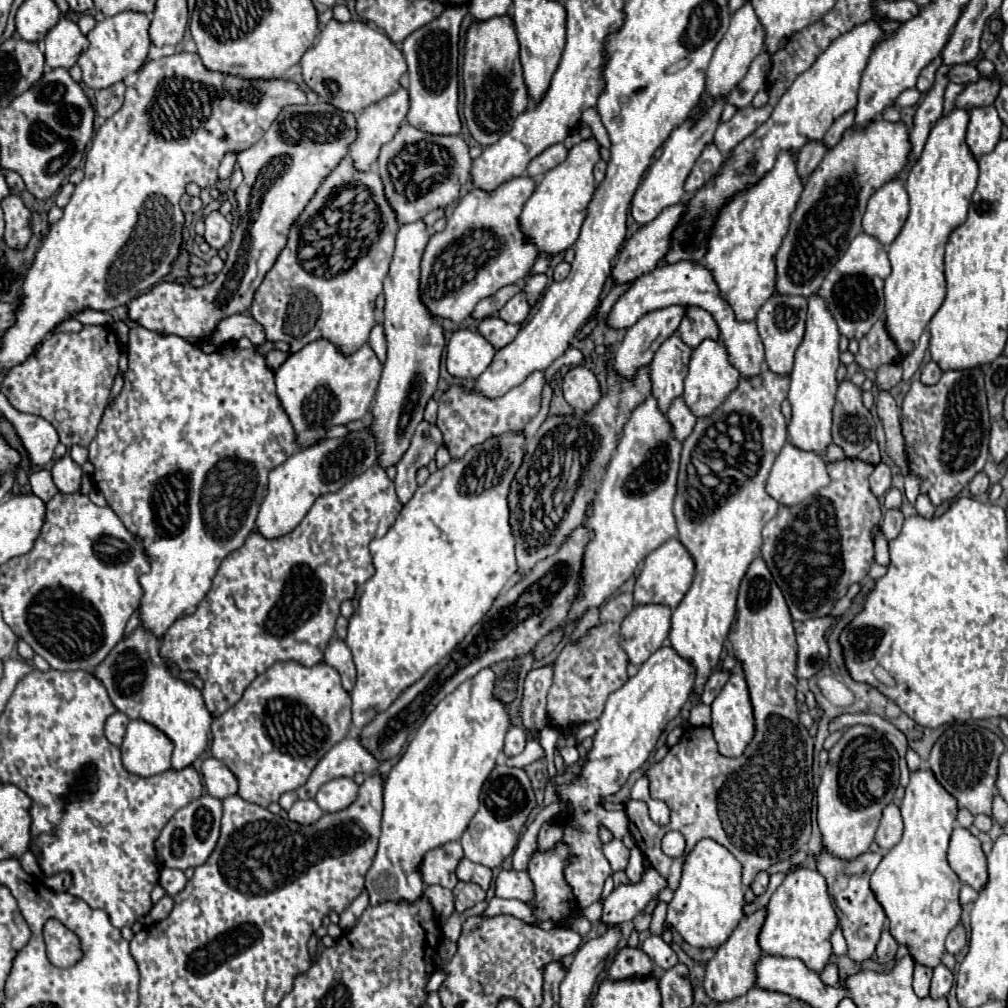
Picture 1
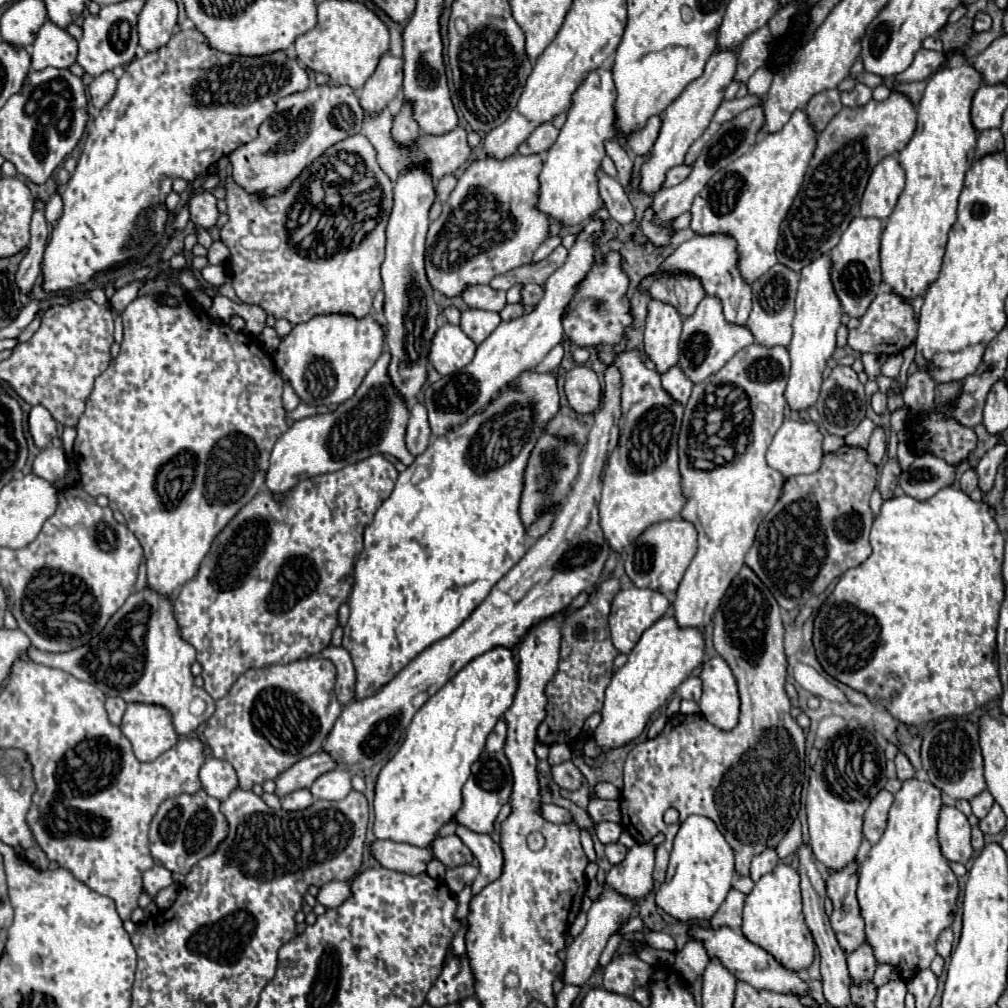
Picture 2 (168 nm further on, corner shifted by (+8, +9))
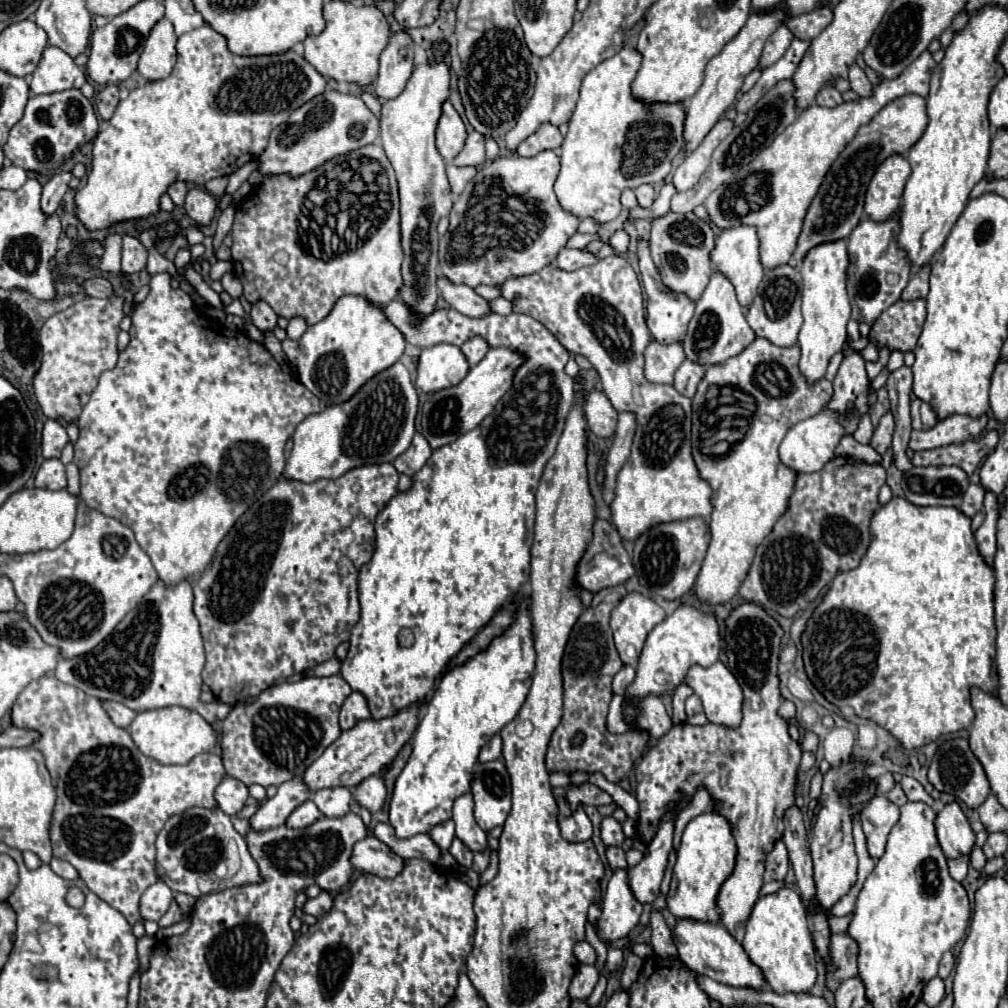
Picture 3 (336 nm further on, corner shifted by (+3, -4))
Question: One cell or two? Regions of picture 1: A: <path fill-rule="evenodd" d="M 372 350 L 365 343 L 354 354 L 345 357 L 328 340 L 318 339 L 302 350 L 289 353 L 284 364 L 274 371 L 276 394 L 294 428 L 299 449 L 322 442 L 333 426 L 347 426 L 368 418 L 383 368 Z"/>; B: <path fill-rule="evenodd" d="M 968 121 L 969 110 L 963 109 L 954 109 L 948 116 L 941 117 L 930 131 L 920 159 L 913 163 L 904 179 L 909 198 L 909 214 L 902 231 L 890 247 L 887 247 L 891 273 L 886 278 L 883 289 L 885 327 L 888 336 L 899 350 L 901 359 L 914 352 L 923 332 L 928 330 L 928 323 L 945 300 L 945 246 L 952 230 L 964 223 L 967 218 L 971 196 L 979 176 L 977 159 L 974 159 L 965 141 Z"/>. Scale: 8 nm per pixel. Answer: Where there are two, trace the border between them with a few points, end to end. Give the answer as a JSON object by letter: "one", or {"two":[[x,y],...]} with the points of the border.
{"A":"one","B":"one"}

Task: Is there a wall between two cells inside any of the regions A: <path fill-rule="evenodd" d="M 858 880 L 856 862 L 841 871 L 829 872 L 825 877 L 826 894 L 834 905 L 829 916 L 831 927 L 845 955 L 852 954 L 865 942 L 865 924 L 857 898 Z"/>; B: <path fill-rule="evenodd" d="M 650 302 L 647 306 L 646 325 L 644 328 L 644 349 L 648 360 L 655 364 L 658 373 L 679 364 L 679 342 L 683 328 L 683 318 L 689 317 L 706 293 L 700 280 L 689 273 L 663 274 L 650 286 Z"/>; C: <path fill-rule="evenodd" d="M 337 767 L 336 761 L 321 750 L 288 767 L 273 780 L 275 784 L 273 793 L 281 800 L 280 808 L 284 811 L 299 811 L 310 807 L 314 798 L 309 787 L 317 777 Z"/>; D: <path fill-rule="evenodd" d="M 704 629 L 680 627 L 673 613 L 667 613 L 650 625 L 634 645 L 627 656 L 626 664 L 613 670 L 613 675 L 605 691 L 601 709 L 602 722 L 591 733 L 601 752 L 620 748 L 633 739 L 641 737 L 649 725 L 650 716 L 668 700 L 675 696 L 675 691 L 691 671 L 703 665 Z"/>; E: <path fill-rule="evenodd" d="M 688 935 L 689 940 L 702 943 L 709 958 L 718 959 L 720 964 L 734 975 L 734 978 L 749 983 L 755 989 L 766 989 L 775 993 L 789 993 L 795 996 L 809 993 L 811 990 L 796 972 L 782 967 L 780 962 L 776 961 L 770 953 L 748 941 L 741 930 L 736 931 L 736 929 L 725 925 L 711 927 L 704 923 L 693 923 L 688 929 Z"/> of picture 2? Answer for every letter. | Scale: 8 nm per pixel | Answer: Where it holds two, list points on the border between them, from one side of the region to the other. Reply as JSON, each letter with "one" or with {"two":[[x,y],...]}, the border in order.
{"A":"one","B":{"two":[[651,298],[661,299],[671,304],[683,317]]},"C":{"two":[[308,789],[298,788],[280,799]]},"D":"one","E":"one"}

